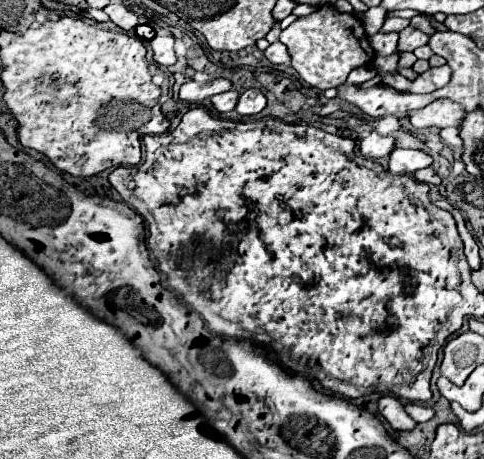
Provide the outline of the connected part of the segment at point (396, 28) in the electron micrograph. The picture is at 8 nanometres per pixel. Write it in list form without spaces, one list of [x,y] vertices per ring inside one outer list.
[[[390,17],[388,18],[388,24],[384,24],[380,32],[396,32],[399,33],[401,30],[406,28],[409,25],[410,19],[404,19],[399,17]]]

